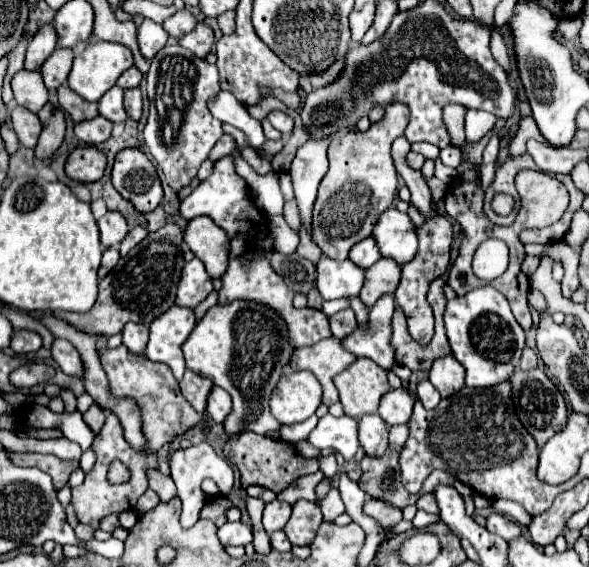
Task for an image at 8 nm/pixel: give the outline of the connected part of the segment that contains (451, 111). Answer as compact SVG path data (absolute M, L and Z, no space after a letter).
M445 104L443 106L443 124L449 132L451 144L457 148L463 148L465 134L461 130L461 106L459 104Z

